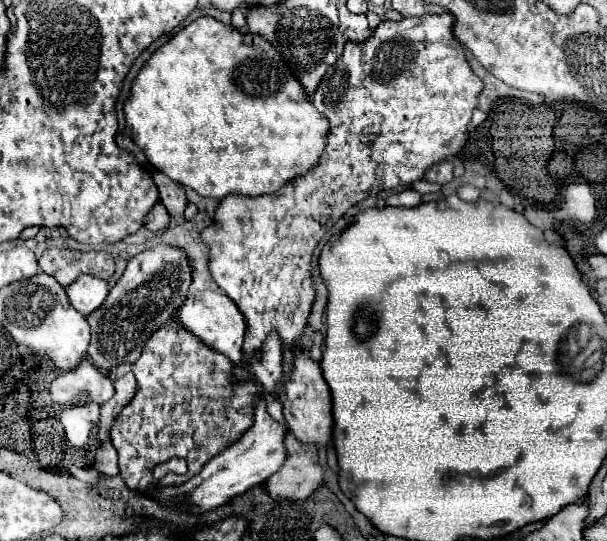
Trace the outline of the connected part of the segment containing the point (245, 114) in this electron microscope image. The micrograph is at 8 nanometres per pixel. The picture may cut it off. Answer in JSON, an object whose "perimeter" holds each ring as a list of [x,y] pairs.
{"perimeter":[[[199,17],[197,21],[187,25],[171,41],[167,41],[161,49],[153,53],[153,57],[149,59],[149,63],[143,67],[143,71],[133,83],[131,97],[125,103],[125,121],[127,121],[125,131],[137,143],[137,147],[143,149],[143,153],[147,155],[147,161],[157,171],[165,173],[169,179],[177,181],[183,187],[191,187],[201,197],[211,197],[211,199],[223,199],[231,193],[241,193],[241,195],[275,193],[277,189],[281,189],[283,185],[289,185],[297,177],[307,175],[307,171],[311,171],[319,163],[323,149],[327,145],[327,133],[329,133],[327,117],[321,115],[311,105],[311,97],[307,95],[303,85],[299,85],[299,79],[291,71],[285,71],[277,49],[265,37],[259,37],[253,33],[241,33],[233,25],[225,25],[213,17]]]}

